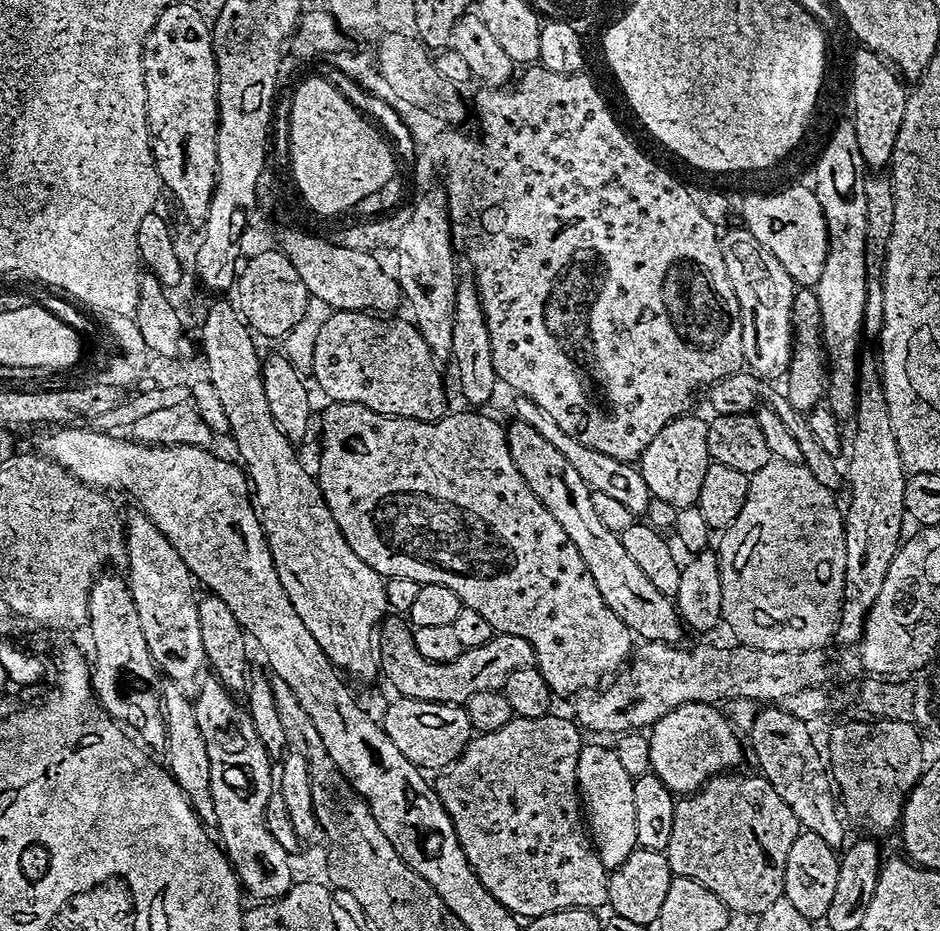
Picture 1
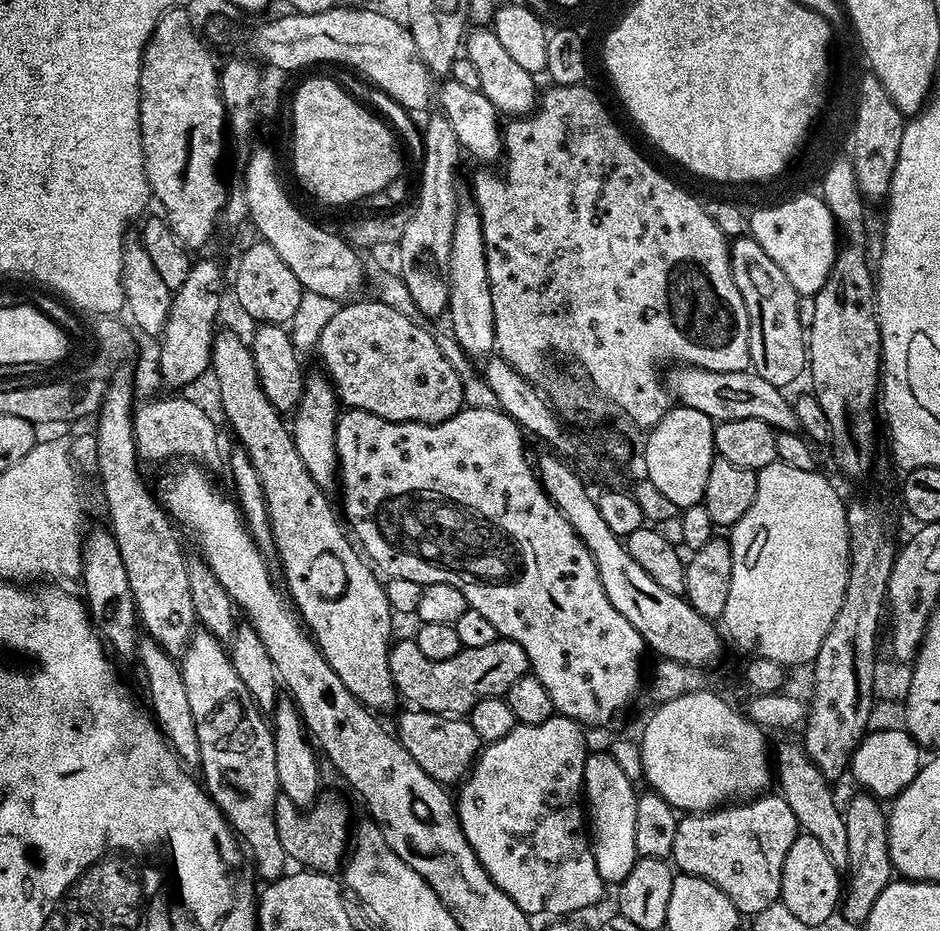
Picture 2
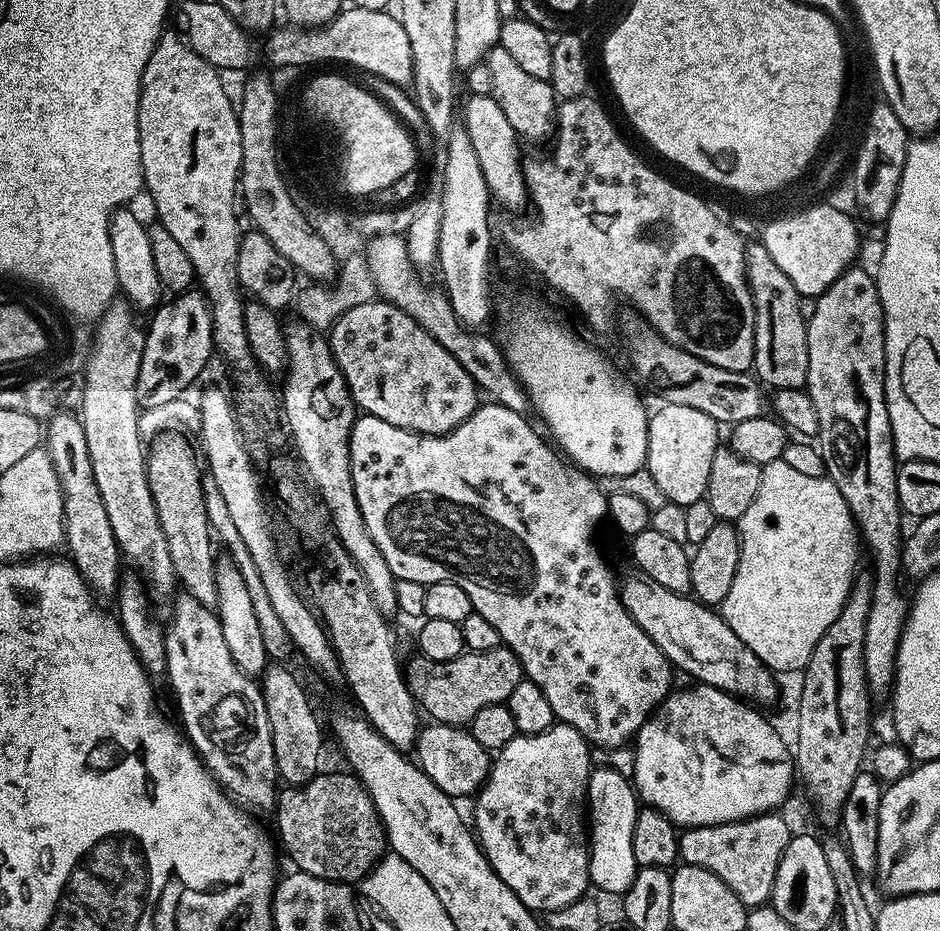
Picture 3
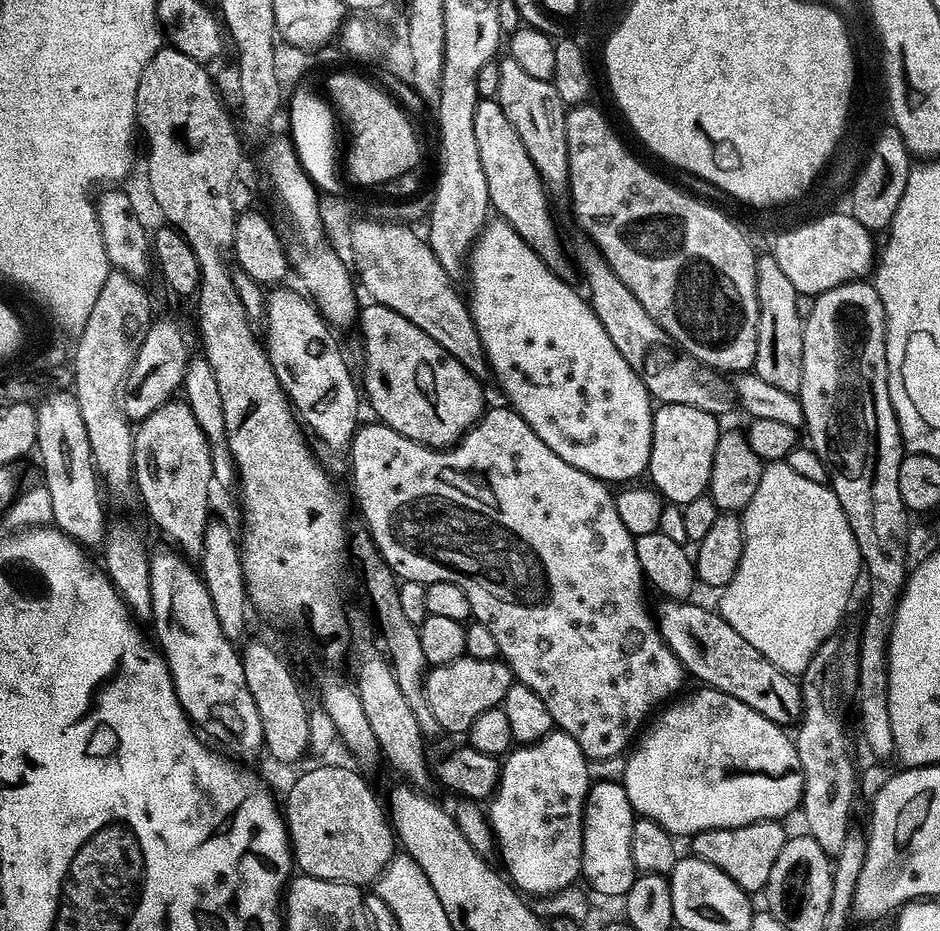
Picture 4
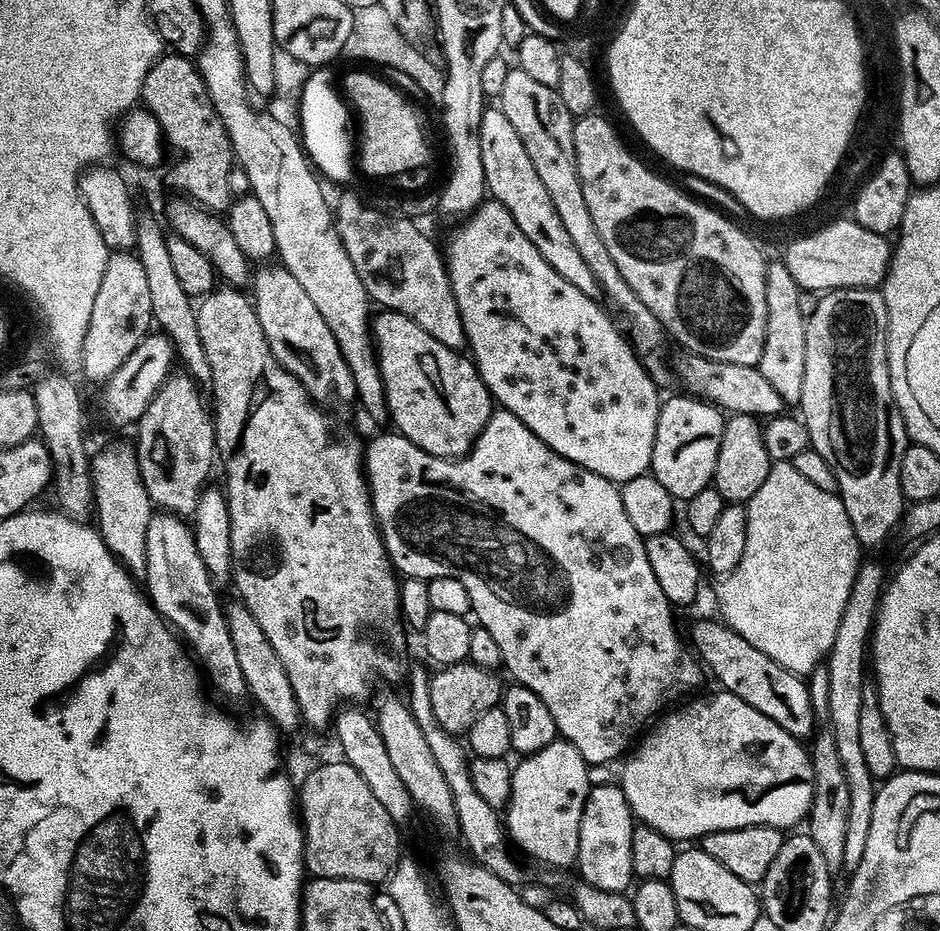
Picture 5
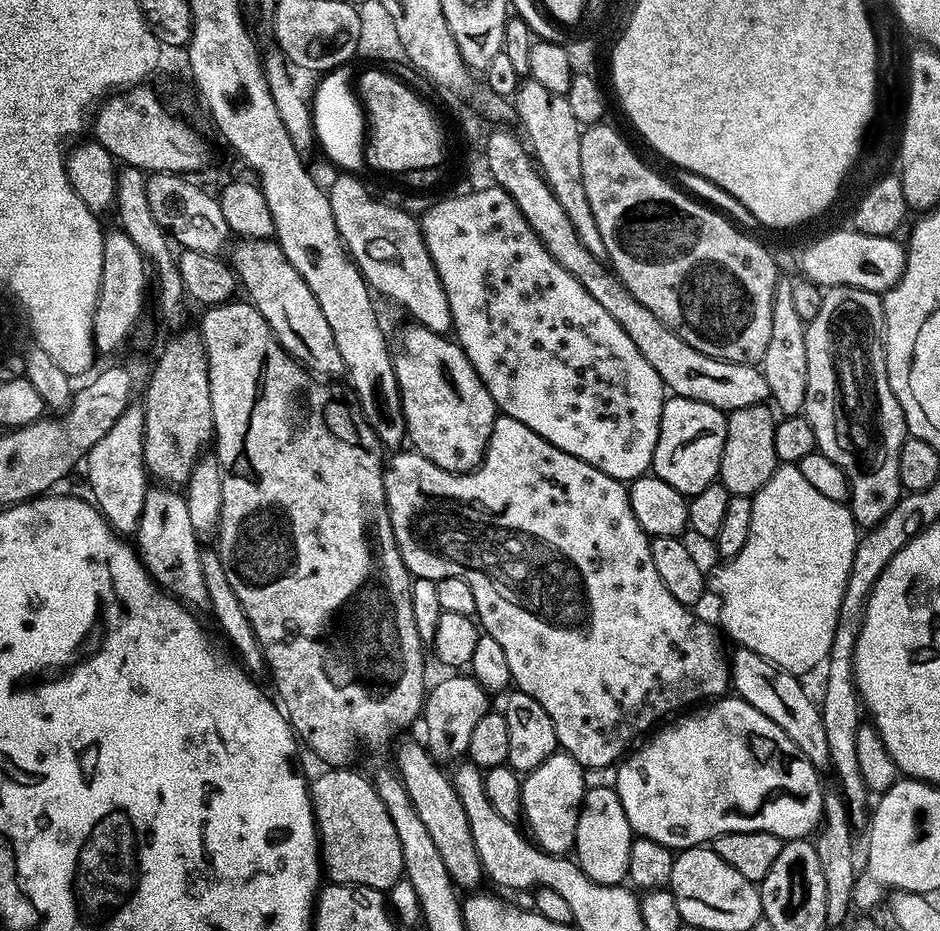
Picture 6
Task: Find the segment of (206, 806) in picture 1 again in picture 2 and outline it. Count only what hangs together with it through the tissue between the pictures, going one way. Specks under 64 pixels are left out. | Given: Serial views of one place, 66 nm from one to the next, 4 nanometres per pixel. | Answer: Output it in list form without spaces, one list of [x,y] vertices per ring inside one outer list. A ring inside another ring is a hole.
[[[147,634],[137,639],[134,660],[140,663],[140,668],[144,671],[144,680],[148,683],[148,698],[152,702],[150,712],[157,728],[181,762],[188,766],[199,765],[198,730],[194,730],[194,714],[190,711],[190,702],[186,695],[186,686],[182,683],[179,663]]]

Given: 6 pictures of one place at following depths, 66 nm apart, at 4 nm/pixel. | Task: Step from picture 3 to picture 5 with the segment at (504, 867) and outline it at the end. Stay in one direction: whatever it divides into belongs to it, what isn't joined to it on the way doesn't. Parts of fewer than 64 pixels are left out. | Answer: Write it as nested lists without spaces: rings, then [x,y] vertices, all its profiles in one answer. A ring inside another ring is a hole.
[[[551,740],[542,750],[531,752],[513,767],[512,785],[506,807],[502,812],[503,825],[507,838],[517,849],[521,848],[532,860],[548,864],[549,869],[572,868],[578,854],[578,830],[582,822],[582,810],[590,787],[590,766],[578,754],[578,750],[568,740]]]

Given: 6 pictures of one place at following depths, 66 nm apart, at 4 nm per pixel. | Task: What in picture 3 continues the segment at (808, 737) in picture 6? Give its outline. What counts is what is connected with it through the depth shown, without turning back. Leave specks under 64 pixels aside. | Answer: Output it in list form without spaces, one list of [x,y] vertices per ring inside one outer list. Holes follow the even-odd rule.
[[[632,570],[624,580],[621,579],[620,600],[626,610],[634,618],[638,626],[642,627],[652,642],[660,650],[673,667],[692,676],[697,683],[714,686],[723,692],[758,702],[772,702],[778,694],[778,686],[772,670],[762,663],[761,659],[734,633],[723,615],[713,607],[701,603],[695,597],[674,594],[673,591],[654,581],[649,575],[638,570]]]

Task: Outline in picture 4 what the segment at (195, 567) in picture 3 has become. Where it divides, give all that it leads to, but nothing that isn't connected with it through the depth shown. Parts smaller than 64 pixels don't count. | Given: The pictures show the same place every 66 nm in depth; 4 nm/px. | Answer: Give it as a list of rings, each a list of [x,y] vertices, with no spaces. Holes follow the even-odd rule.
[[[182,400],[168,401],[139,423],[133,435],[133,473],[137,495],[155,526],[160,528],[170,540],[168,542],[172,543],[182,556],[190,560],[199,559],[205,528],[210,523],[208,498],[210,486],[213,487],[214,484],[214,476],[210,444],[189,404]]]

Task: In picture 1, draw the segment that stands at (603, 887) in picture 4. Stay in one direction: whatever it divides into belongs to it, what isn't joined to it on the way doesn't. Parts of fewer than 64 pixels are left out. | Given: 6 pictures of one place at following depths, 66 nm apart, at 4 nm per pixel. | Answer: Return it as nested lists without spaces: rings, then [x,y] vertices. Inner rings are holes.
[[[585,743],[578,754],[578,778],[576,783],[580,789],[582,811],[586,817],[586,827],[592,838],[592,847],[596,849],[598,858],[602,858],[602,866],[606,869],[617,868],[630,858],[630,854],[638,845],[634,834],[634,777],[626,774],[622,762],[618,758],[615,747],[604,744]]]

